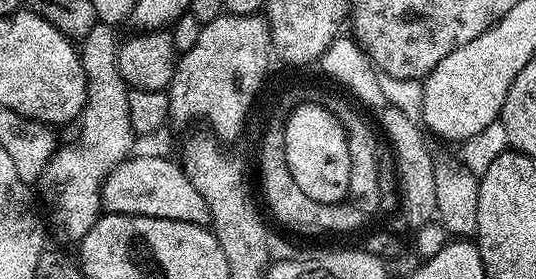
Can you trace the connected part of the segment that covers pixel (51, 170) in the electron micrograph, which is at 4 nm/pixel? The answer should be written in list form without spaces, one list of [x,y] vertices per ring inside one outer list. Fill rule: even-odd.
[[[103,22],[96,25],[89,35],[82,38],[79,50],[82,59],[82,67],[86,73],[87,103],[79,117],[79,135],[73,147],[58,148],[51,157],[50,163],[43,169],[43,173],[37,183],[41,187],[41,195],[45,203],[43,206],[45,217],[51,232],[61,241],[77,243],[92,229],[93,223],[98,221],[101,215],[101,189],[106,178],[124,160],[132,154],[135,136],[132,131],[132,120],[129,119],[129,90],[121,79],[118,65],[118,42],[115,41],[114,28]]]

